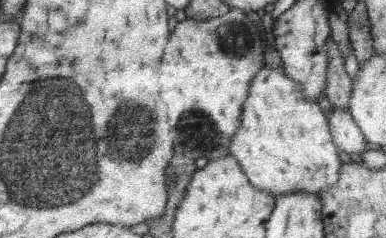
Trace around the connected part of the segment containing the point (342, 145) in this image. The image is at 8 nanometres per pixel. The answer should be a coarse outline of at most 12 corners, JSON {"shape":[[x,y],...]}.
{"shape":[[331,106],[326,117],[332,142],[343,153],[365,151],[349,112]]}

